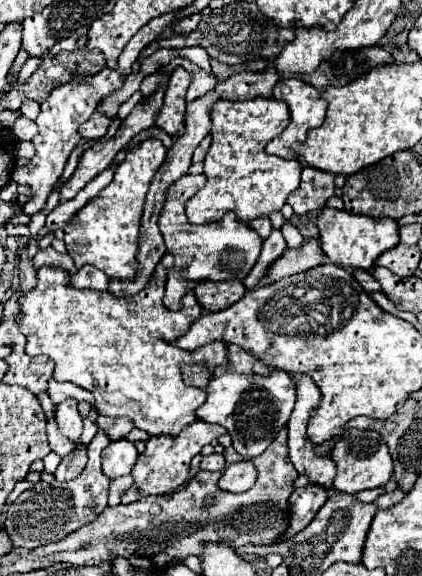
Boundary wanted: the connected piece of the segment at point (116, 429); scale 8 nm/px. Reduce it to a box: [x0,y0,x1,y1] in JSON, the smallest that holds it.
[96,415,134,441]

